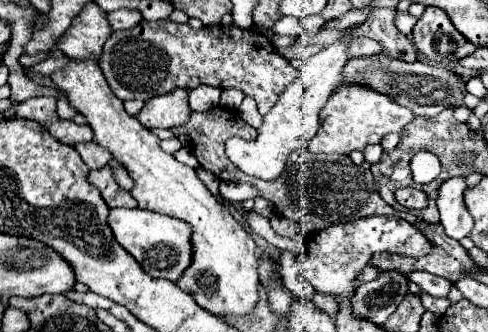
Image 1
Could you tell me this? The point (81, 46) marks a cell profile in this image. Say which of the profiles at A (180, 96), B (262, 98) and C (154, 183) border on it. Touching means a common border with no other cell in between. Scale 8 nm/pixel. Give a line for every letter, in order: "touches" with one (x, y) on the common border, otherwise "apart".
A: apart
B: touches (103, 46)
C: touches (85, 60)

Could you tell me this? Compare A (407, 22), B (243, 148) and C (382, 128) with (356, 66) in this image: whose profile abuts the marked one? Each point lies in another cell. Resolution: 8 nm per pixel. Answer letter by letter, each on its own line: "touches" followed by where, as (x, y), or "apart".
A: apart
B: touches (344, 70)
C: touches (382, 93)

